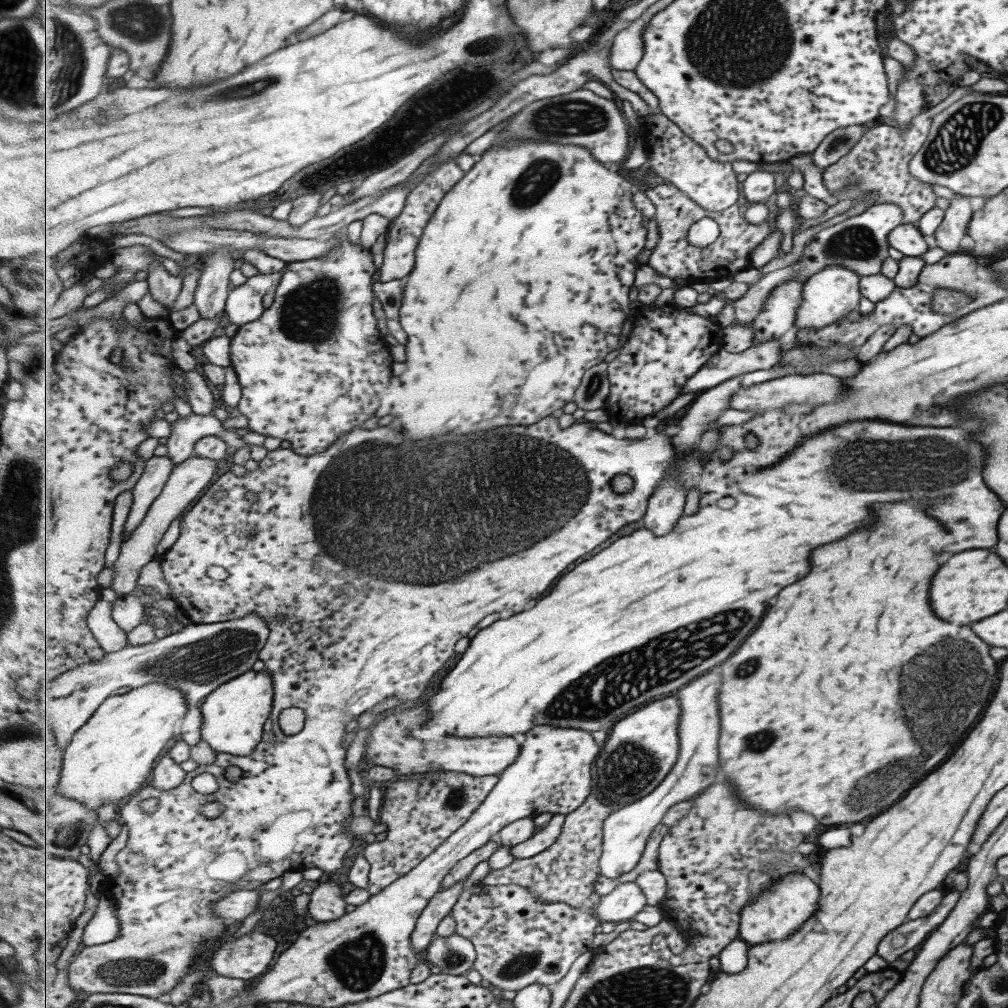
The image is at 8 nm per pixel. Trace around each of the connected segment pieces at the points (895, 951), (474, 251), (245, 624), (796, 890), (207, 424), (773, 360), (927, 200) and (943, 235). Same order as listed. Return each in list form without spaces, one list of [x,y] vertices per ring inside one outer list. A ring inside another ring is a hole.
[[[951,889],[943,895],[943,903],[937,905],[931,914],[927,916],[905,922],[901,926],[897,926],[895,930],[891,930],[887,936],[881,938],[881,942],[877,944],[877,956],[883,958],[886,963],[899,959],[899,956],[907,950],[911,950],[913,946],[917,946],[919,942],[923,942],[942,920],[949,914],[949,911],[955,906],[957,899],[960,897],[959,891]]]
[[[511,141],[506,145],[495,145],[485,151],[481,160],[466,172],[464,180],[459,181],[443,197],[442,204],[435,211],[418,246],[416,265],[407,279],[405,302],[401,308],[401,322],[409,334],[409,344],[407,344],[409,368],[407,374],[401,376],[403,392],[393,408],[397,420],[391,424],[391,428],[403,432],[407,430],[409,438],[423,440],[423,438],[441,436],[445,432],[469,434],[497,426],[531,426],[551,416],[555,410],[566,408],[573,403],[575,390],[586,376],[586,372],[601,364],[607,358],[607,354],[620,349],[619,340],[623,324],[627,322],[629,312],[633,312],[632,302],[629,302],[629,292],[641,267],[637,262],[637,256],[645,250],[649,234],[646,225],[648,217],[634,203],[634,193],[637,188],[637,184],[629,180],[623,171],[607,167],[590,151],[590,148],[583,146],[561,146],[555,142]],[[513,264],[525,264],[529,268],[505,268]],[[517,270],[523,270],[527,276],[525,278],[517,276],[515,274]]]
[[[259,613],[216,623],[191,623],[180,631],[144,645],[127,645],[119,652],[106,653],[103,660],[82,664],[55,678],[55,686],[41,684],[41,726],[53,730],[58,744],[65,749],[72,738],[85,726],[95,711],[115,690],[130,686],[133,689],[152,682],[162,682],[181,689],[191,706],[200,706],[214,690],[226,682],[249,673],[260,659],[270,637],[270,625]]]
[[[789,874],[787,878],[781,877],[770,886],[770,889],[764,890],[761,896],[742,910],[741,939],[750,946],[759,946],[761,942],[765,944],[765,942],[785,940],[787,936],[795,934],[797,928],[801,928],[803,922],[813,914],[817,898],[819,898],[817,884],[813,884],[807,876]]]
[[[190,414],[179,418],[172,424],[172,433],[168,438],[168,456],[175,466],[189,460],[195,452],[199,440],[204,437],[219,435],[229,445],[237,449],[251,448],[251,460],[259,463],[267,457],[267,448],[263,445],[249,444],[241,437],[241,431],[227,430],[223,421],[215,418],[214,415]]]
[[[778,338],[752,345],[737,355],[722,349],[711,358],[709,364],[690,378],[683,393],[701,394],[747,372],[769,370],[773,366],[779,366],[784,355]]]
[[[981,78],[969,86],[956,86],[941,102],[924,109],[923,112],[912,119],[912,125],[903,133],[899,134],[896,127],[892,124],[881,122],[867,129],[856,140],[847,154],[839,157],[833,164],[823,169],[823,184],[831,195],[838,201],[857,200],[867,202],[875,198],[873,205],[883,203],[893,203],[899,206],[902,212],[902,222],[917,222],[930,208],[935,207],[935,198],[931,187],[925,182],[913,178],[908,173],[908,162],[911,157],[920,149],[923,141],[927,138],[930,129],[931,116],[942,112],[947,106],[959,100],[961,96],[969,92],[1005,92],[1007,84],[1003,80],[991,80],[991,78]],[[871,190],[869,197],[863,196]],[[857,196],[863,196],[861,200]]]
[[[957,195],[952,198],[933,234],[936,246],[946,254],[962,254],[958,242],[966,234],[966,226],[971,215],[969,197]]]

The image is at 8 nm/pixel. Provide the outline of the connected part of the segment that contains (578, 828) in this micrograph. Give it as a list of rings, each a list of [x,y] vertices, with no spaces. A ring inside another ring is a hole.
[[[590,794],[586,804],[573,814],[566,816],[561,836],[553,846],[537,856],[515,859],[509,866],[491,871],[481,884],[487,886],[509,885],[521,883],[529,886],[540,900],[547,902],[566,902],[583,910],[593,911],[601,902],[602,896],[597,894],[597,878],[602,876],[599,861],[604,844],[604,825],[613,814],[613,808],[605,802],[597,801],[597,794]]]

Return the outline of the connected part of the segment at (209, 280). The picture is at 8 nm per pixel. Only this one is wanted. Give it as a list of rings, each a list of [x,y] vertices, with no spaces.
[[[222,248],[211,252],[213,254],[202,270],[193,302],[199,309],[200,318],[213,320],[226,310],[226,302],[233,288],[231,275],[235,268],[230,251],[229,248]]]

